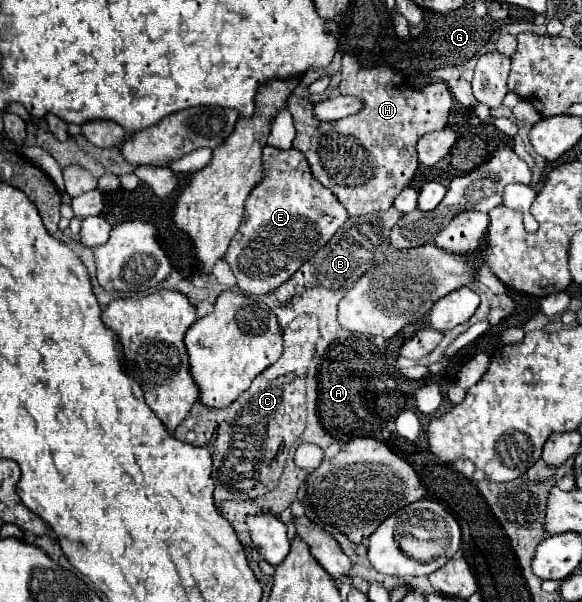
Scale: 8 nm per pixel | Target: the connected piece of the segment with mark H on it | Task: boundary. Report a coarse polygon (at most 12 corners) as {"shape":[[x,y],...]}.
{"shape":[[342,59],[364,109],[290,97],[294,147],[348,215],[386,211],[446,127],[446,83]]}

